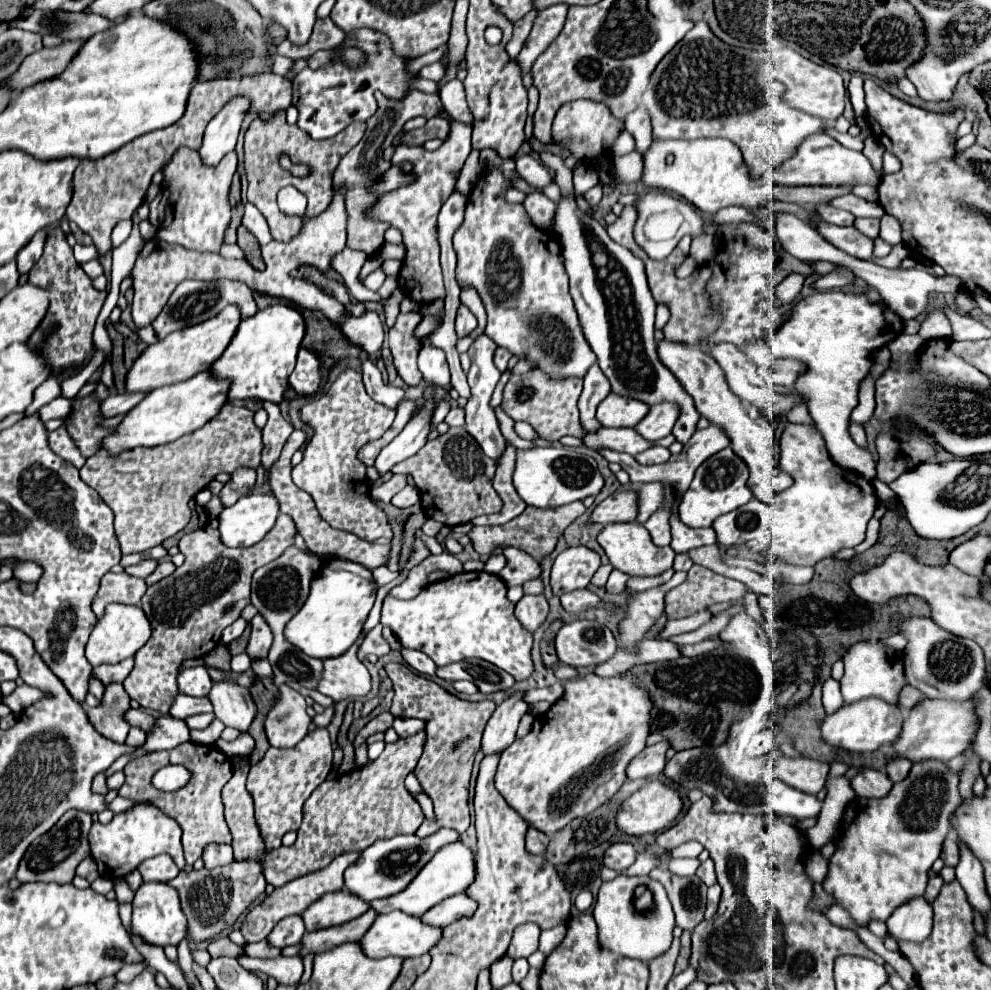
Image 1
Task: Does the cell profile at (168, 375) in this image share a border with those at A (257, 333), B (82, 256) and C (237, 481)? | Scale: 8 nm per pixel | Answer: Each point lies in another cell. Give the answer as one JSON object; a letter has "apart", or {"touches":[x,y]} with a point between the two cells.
{"A":{"touches":[226,346]},"B":"apart","C":"apart"}

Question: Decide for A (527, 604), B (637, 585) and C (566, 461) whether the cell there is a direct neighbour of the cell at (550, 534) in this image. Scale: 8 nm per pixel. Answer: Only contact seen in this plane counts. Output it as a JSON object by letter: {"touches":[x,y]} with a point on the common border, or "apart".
{"A":"apart","B":"apart","C":{"touches":[553,507]}}

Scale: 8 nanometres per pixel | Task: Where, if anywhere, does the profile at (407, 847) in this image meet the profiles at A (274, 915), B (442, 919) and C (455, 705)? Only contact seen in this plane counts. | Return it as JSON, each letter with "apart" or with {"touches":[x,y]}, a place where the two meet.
{"A":{"touches":[345,870]},"B":"apart","C":{"touches":[427,836]}}

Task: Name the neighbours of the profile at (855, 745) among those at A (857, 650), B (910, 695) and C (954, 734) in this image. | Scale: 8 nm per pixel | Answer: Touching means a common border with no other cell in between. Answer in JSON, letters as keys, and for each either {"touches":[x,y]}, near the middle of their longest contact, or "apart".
{"A":{"touches":[872,697]},"B":{"touches":[900,707]},"C":{"touches":[901,730]}}

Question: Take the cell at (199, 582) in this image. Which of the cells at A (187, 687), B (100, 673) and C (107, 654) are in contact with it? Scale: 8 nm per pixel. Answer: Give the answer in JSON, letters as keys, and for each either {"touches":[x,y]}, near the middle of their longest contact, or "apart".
{"A":{"touches":[176,683]},"B":{"touches":[130,671]},"C":{"touches":[150,626]}}

